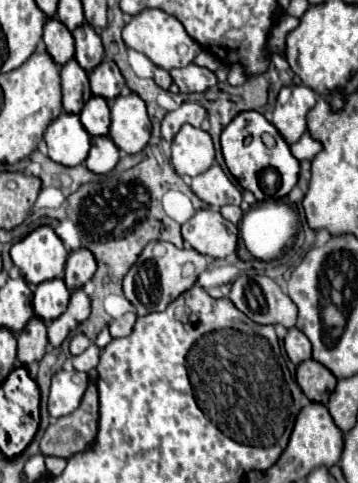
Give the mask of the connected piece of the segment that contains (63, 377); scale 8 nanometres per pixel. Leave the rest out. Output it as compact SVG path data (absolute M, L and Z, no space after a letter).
M65 371L55 373L49 395L51 417L57 419L75 411L85 395L85 389L87 389L87 373L73 373L73 375Z

